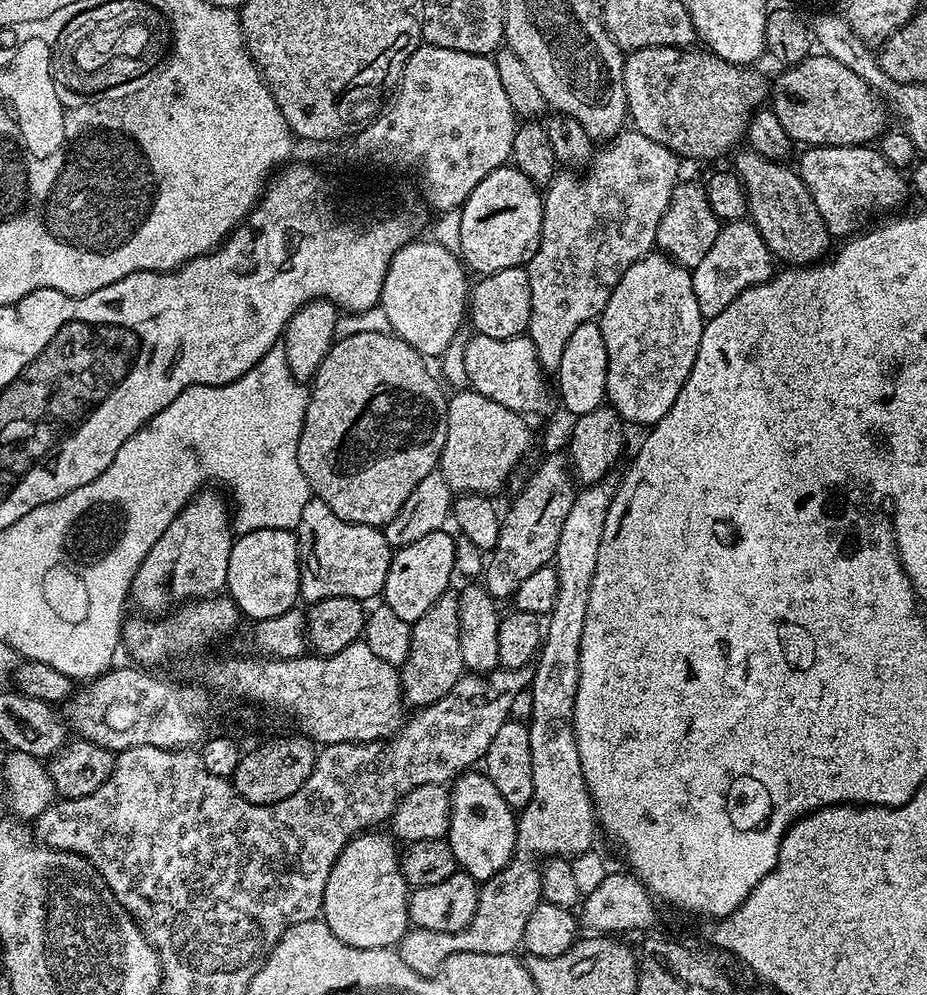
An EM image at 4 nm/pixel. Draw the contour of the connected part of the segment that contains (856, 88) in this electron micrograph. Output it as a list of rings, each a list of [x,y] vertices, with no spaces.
[[[813,54],[802,62],[785,67],[784,72],[776,80],[776,85],[770,88],[770,107],[778,118],[782,130],[786,130],[789,141],[800,143],[800,146],[854,146],[871,145],[879,141],[885,131],[884,112],[885,101],[877,96],[876,91],[869,86],[854,70],[842,66],[834,58],[823,54]]]

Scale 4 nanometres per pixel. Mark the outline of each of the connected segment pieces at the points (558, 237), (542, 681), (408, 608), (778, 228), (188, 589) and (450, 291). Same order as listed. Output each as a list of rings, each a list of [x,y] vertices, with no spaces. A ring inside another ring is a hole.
[[[622,130],[595,149],[583,174],[560,170],[546,185],[538,250],[526,265],[530,278],[530,322],[526,335],[534,342],[536,357],[545,373],[555,373],[562,362],[562,350],[566,350],[566,342],[570,342],[570,334],[574,334],[578,326],[591,324],[599,317],[622,274],[653,251],[656,227],[662,222],[672,191],[681,179],[680,164],[681,157],[654,142],[654,138],[646,138],[646,134],[635,130]]]
[[[608,474],[603,478],[595,480],[593,484],[581,487],[574,498],[574,506],[570,506],[570,514],[566,514],[566,523],[562,526],[562,535],[558,537],[558,550],[556,551],[556,559],[554,567],[558,574],[558,594],[551,612],[546,617],[546,631],[542,636],[542,643],[539,653],[534,661],[532,668],[532,682],[530,691],[534,698],[534,710],[532,711],[531,720],[527,721],[528,733],[530,734],[530,766],[532,767],[532,777],[534,778],[534,794],[530,798],[527,806],[519,809],[518,819],[516,822],[516,855],[512,861],[506,865],[498,874],[494,874],[494,878],[483,881],[480,884],[480,893],[478,894],[478,910],[474,910],[474,918],[470,922],[470,926],[466,926],[457,932],[439,932],[438,930],[422,930],[421,928],[412,928],[407,934],[400,939],[398,951],[402,962],[406,962],[406,966],[410,966],[415,973],[422,976],[436,978],[443,973],[446,958],[450,958],[450,954],[506,954],[513,955],[523,945],[524,935],[526,934],[526,922],[530,922],[530,914],[534,914],[534,910],[542,902],[542,882],[540,881],[540,869],[542,861],[545,858],[571,858],[589,851],[593,847],[592,839],[598,833],[598,821],[596,819],[596,807],[592,804],[592,795],[588,793],[586,786],[586,778],[582,774],[582,758],[578,758],[578,742],[574,734],[574,726],[572,725],[572,715],[574,714],[574,698],[578,694],[578,654],[580,653],[580,639],[582,638],[582,626],[586,624],[586,606],[590,602],[590,586],[594,582],[594,574],[598,566],[598,546],[602,546],[602,530],[606,530],[606,514],[610,510],[610,502],[614,502],[614,494],[616,488],[620,485],[620,476],[616,474]]]
[[[441,530],[434,534],[426,534],[418,538],[418,542],[410,542],[410,546],[398,548],[393,551],[390,570],[386,574],[384,591],[382,593],[383,603],[398,618],[402,618],[407,624],[415,624],[442,594],[449,591],[451,580],[454,580],[456,567],[454,566],[454,546],[456,536]]]
[[[751,150],[739,152],[735,153],[734,171],[744,183],[748,199],[747,219],[752,221],[758,234],[762,234],[773,257],[777,261],[785,260],[783,263],[788,266],[811,266],[823,261],[834,240],[826,222],[822,222],[822,214],[818,214],[818,206],[814,206],[814,198],[810,198],[810,190],[806,190],[799,171]]]
[[[201,490],[192,497],[191,502],[176,515],[174,522],[166,526],[166,534],[162,534],[162,538],[150,546],[150,554],[142,566],[138,566],[130,600],[140,607],[137,609],[141,613],[159,618],[182,604],[215,596],[225,587],[226,566],[234,539],[230,527],[230,508],[219,491],[208,491]]]
[[[416,238],[404,244],[398,250],[398,254],[394,254],[386,270],[378,301],[379,307],[386,310],[386,318],[390,318],[392,332],[402,337],[413,350],[425,358],[442,357],[445,349],[458,336],[460,322],[465,321],[470,282],[464,278],[464,272],[466,273],[466,270],[461,259],[453,251],[428,238]]]

